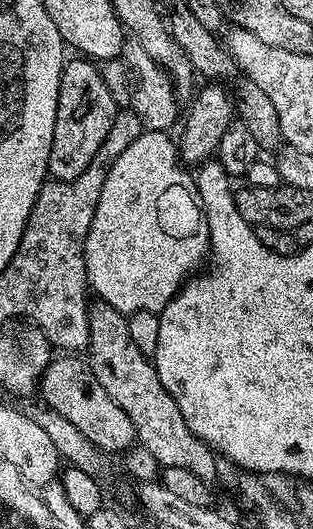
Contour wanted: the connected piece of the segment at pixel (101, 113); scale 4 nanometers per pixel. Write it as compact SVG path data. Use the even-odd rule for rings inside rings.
M87 57L68 58L63 64L57 97L57 121L53 121L53 145L49 149L47 173L50 178L73 181L89 169L101 141L115 120L117 104L98 62Z

